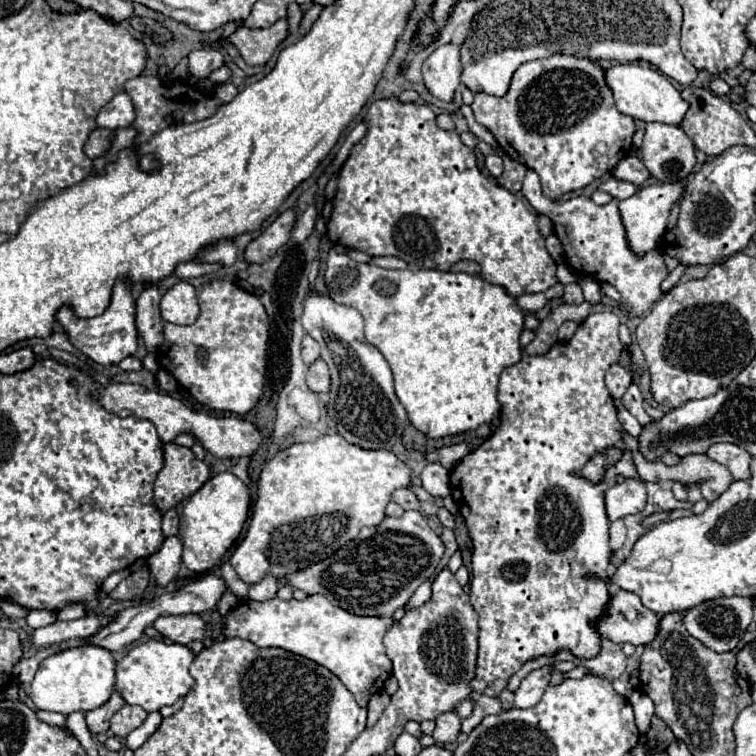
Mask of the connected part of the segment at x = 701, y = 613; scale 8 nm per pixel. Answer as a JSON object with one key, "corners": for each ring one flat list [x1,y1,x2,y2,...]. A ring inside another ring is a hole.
{"corners":[[730,596,730,598,716,598,698,604,696,608,684,612,684,626,686,630,704,642,714,652,730,652,738,646,742,634,746,632,748,624,752,622,752,598,748,596]]}

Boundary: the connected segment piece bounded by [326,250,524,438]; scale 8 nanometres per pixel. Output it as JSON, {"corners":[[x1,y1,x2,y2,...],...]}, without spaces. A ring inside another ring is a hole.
{"corners":[[330,250,328,262,326,262,326,286,328,286,328,294,330,294,330,298,334,302,348,304,348,306,356,308,364,316,364,320,366,320,366,326,364,326,366,340,370,344,374,344,382,352,382,356,386,358,386,362,388,362,388,366,390,366,390,370,394,374,396,396,404,404,412,426,418,428,422,434,432,436,432,438,444,438,444,436,460,434,460,432,466,432,466,430,476,430,480,424,492,422,492,418,500,412,500,404,498,404,498,398,496,398,496,394,498,394,498,378,500,378,500,372,504,368,508,368,508,366,512,366,512,364,516,364,520,360,522,348,520,348,518,340,520,340,520,332,522,332,522,326,524,326,524,314,518,308,516,300,506,292,506,288,486,282,480,274,442,272,442,270,423,269,410,265,405,269,386,270,386,268,380,268,380,266,374,266,374,264,354,262,350,256,336,254,334,250]]}

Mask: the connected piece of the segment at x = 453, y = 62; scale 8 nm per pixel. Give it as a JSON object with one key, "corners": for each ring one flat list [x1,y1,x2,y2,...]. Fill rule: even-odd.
{"corners":[[444,44,436,48,422,64,422,76,426,88,440,100,452,100,456,88,460,88,460,46]]}

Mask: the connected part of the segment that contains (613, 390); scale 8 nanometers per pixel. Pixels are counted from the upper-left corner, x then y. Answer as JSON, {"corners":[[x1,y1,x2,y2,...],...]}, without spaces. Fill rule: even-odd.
{"corners":[[612,366,606,372,606,386,614,398,622,398,630,384,632,384,632,376,622,366]]}

